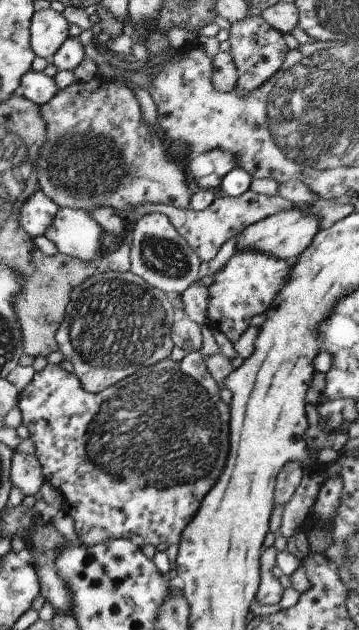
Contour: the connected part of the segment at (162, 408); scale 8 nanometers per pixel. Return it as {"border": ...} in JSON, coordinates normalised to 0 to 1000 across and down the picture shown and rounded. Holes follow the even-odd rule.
{"border":[[[557,557],[524,559],[493,575],[462,568],[429,579],[390,584],[379,592],[354,595],[345,602],[265,625],[234,621],[217,600],[201,590],[184,590],[156,578],[128,578],[120,586],[92,592],[84,608],[50,625],[45,644],[58,659],[58,673],[72,678],[81,694],[95,703],[95,722],[111,737],[123,763],[173,786],[170,808],[198,819],[203,840],[228,863],[251,868],[329,854],[354,856],[384,868],[401,862],[418,862],[429,867],[440,862],[496,862],[507,838],[557,802],[552,789],[563,789],[591,773],[591,767],[613,754],[624,729],[630,729],[630,716],[635,716],[638,708],[638,644],[613,635],[607,629],[613,619],[616,614],[585,598]],[[396,665],[407,671],[384,678],[384,671]]]}

